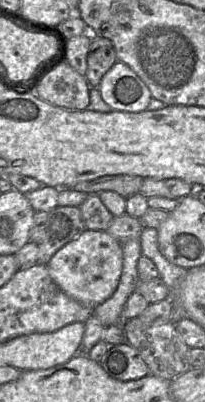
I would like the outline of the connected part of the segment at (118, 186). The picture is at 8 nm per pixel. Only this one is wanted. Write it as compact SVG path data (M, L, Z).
M109 175L92 181L85 181L72 187L75 191L88 194L99 194L103 191L114 191L124 198L139 193L144 178L131 175Z

